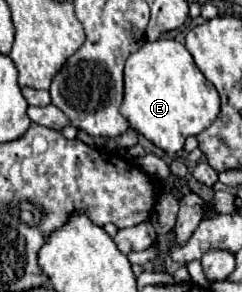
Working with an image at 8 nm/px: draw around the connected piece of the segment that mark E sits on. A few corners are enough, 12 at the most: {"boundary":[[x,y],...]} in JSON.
{"boundary":[[174,39],[126,59],[120,113],[174,155],[220,97]]}

